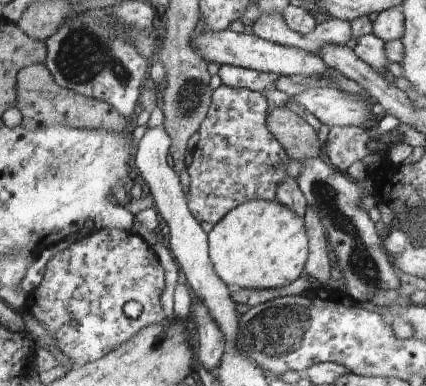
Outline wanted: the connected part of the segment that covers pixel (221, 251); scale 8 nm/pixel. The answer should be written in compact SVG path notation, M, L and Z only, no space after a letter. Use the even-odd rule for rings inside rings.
M249 200L233 208L208 233L215 272L225 284L273 290L293 284L305 274L310 253L306 216L299 216L279 200Z

